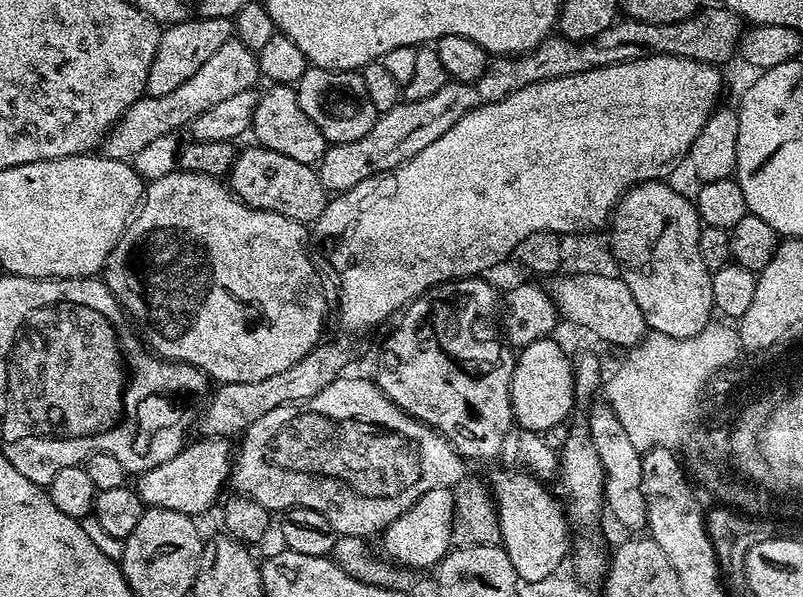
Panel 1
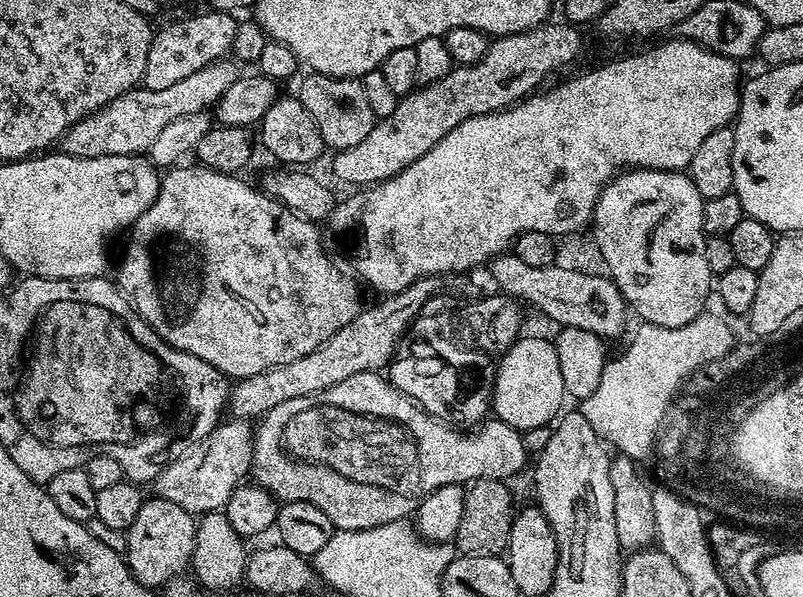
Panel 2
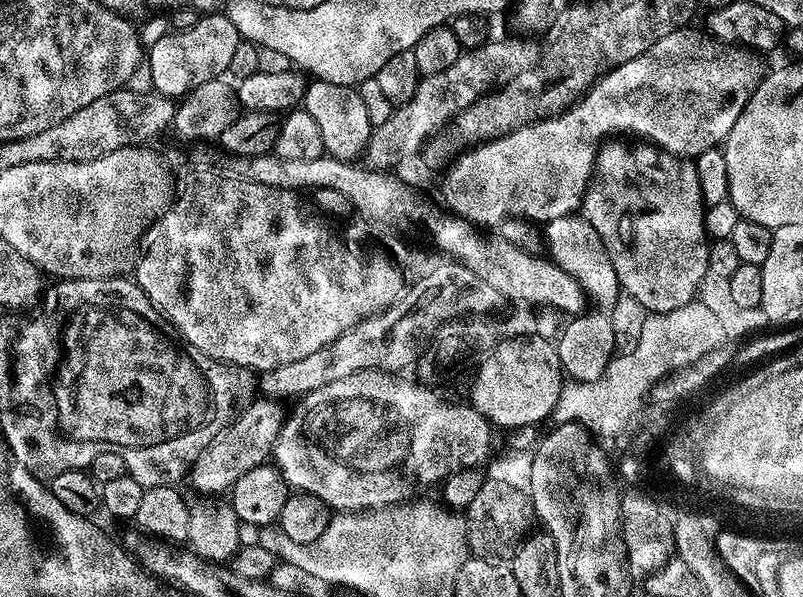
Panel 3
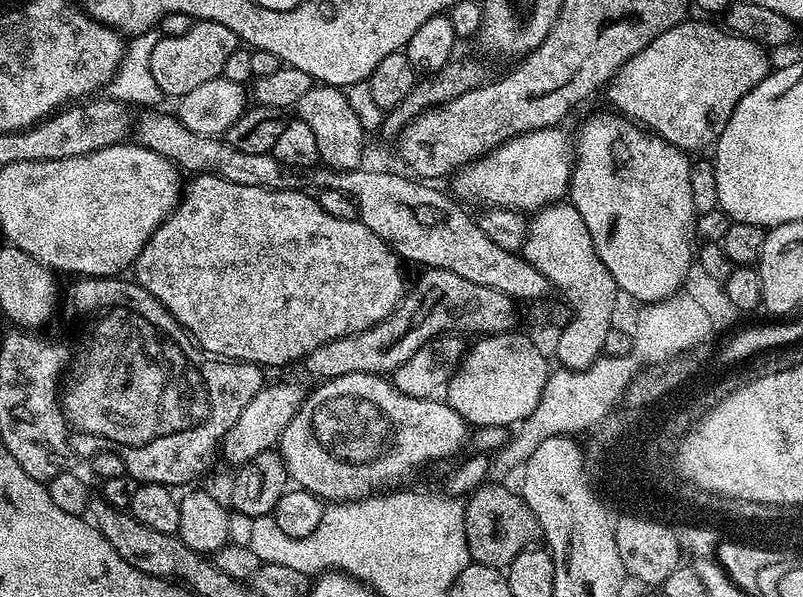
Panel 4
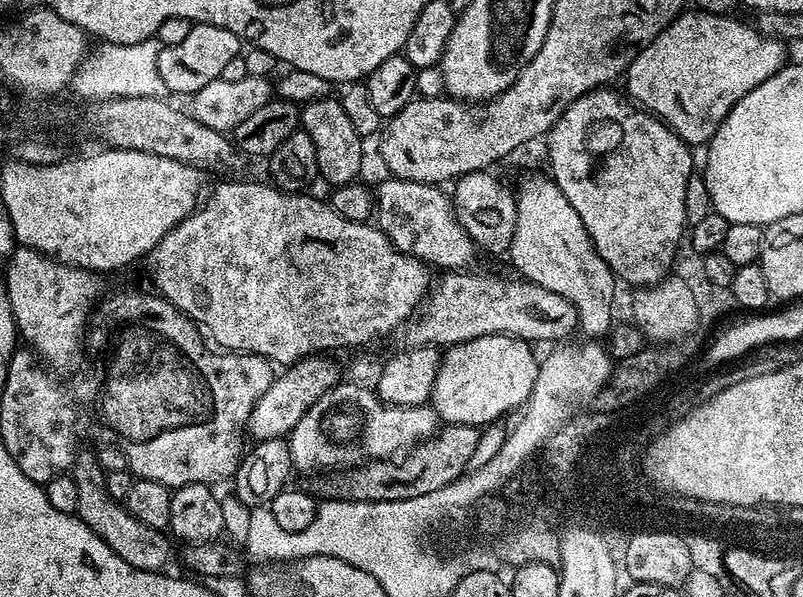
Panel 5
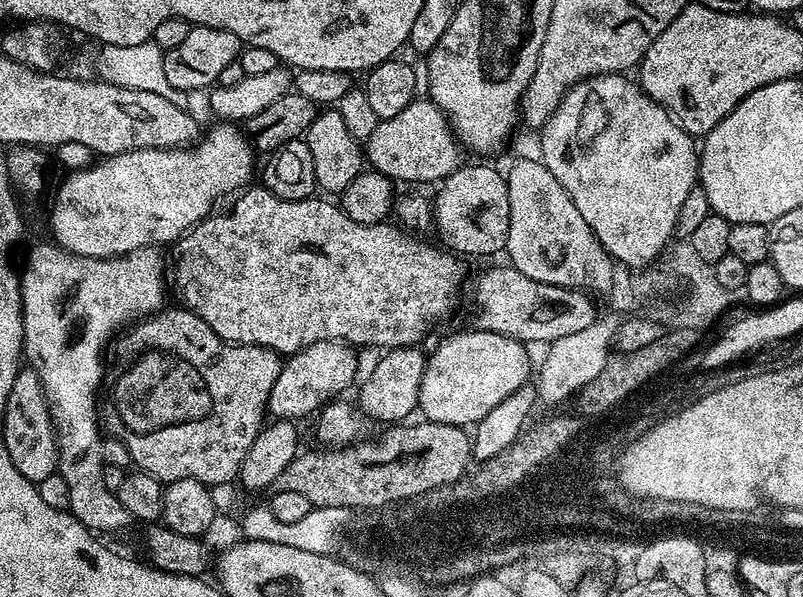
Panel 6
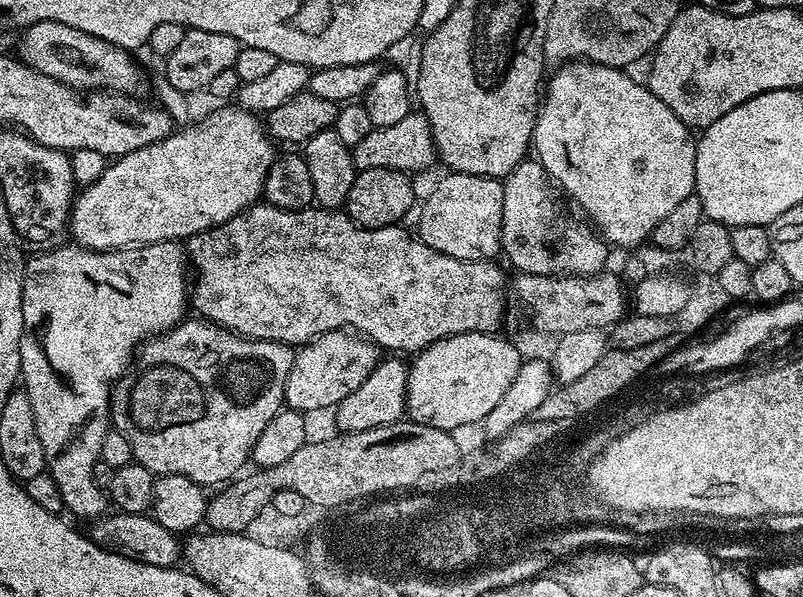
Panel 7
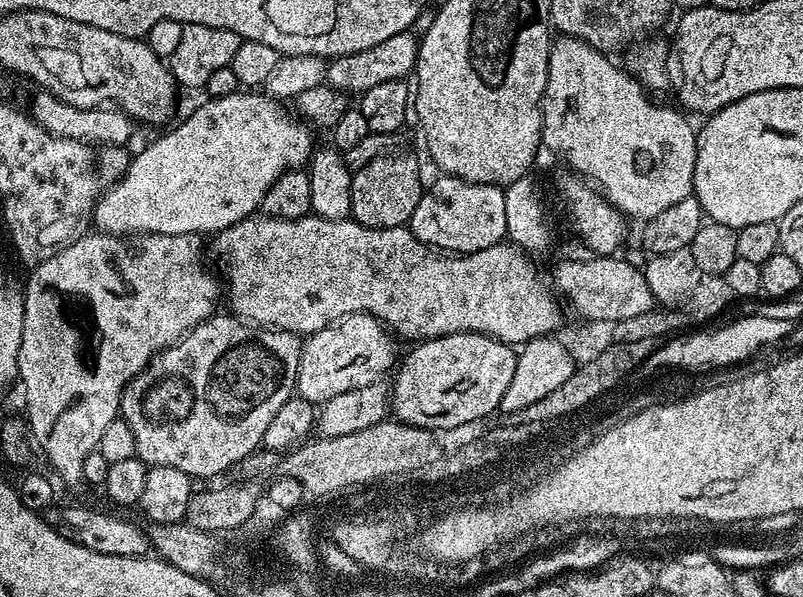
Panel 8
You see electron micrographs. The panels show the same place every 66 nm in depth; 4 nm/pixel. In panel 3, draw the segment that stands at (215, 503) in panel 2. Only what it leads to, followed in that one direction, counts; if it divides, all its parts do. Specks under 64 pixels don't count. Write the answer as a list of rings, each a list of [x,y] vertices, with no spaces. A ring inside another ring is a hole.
[[[256,398],[245,412],[243,409],[228,427],[220,431],[218,438],[214,438],[206,450],[202,450],[190,469],[190,481],[200,491],[201,497],[215,497],[215,492],[227,493],[232,484],[246,474],[246,470],[254,470],[254,466],[269,459],[286,415],[286,408],[280,404],[283,403],[276,398]]]

